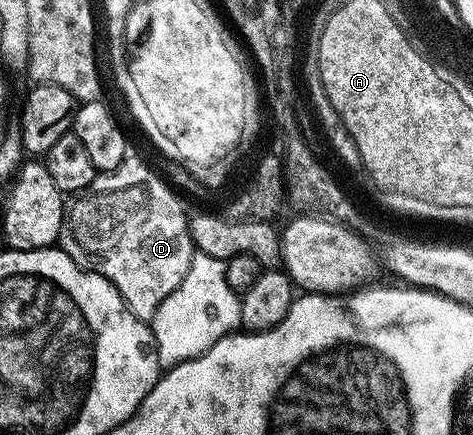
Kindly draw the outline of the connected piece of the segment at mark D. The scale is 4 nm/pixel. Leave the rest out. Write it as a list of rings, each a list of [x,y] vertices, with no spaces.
[[[126,156],[125,161],[110,173],[98,172],[94,181],[68,202],[59,247],[82,271],[103,275],[119,291],[137,320],[148,322],[163,299],[183,283],[183,275],[187,275],[187,267],[191,267],[195,250],[189,234],[189,217],[180,199],[161,182],[159,174],[149,170],[147,162],[133,156]]]

